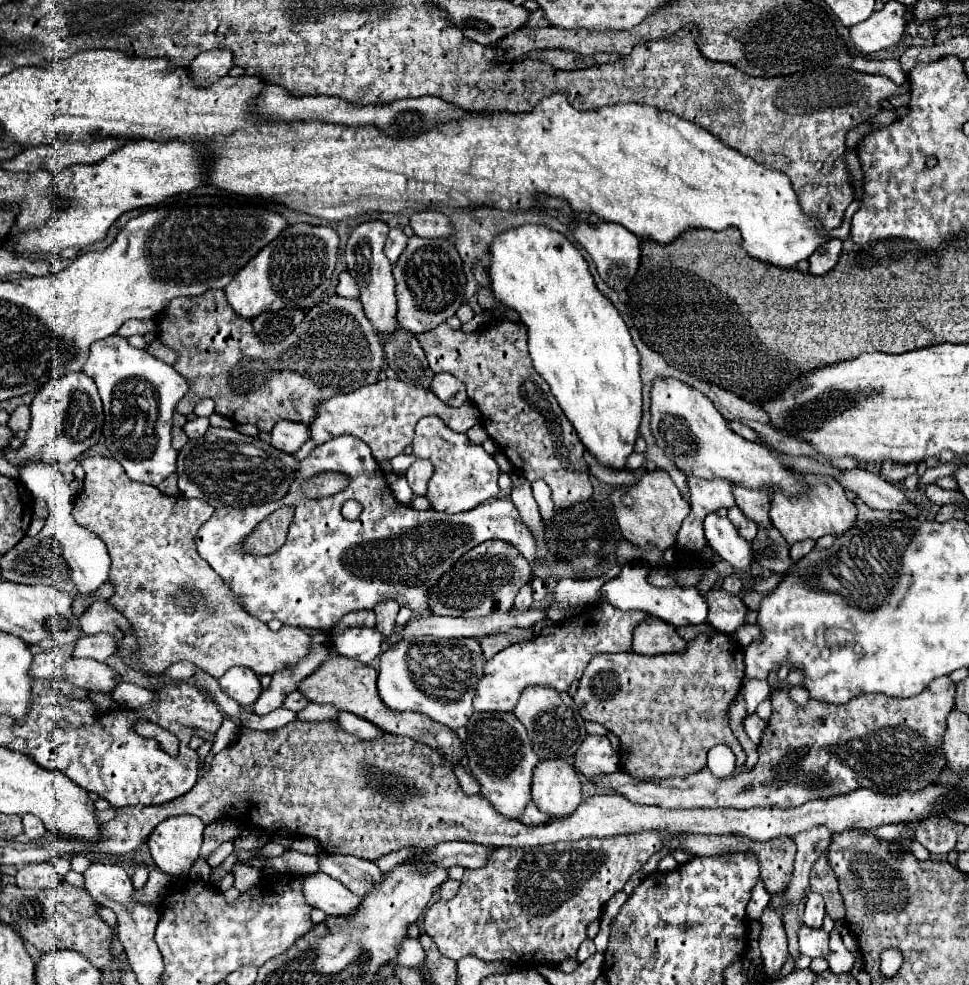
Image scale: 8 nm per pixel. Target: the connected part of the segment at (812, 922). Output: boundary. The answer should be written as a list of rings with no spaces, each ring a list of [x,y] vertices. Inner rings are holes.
[[[809,892],[807,902],[805,902],[805,914],[803,914],[803,924],[809,928],[821,928],[825,918],[825,902],[819,898],[819,894]]]

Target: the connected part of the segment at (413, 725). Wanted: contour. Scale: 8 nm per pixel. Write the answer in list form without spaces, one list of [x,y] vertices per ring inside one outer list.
[[[331,654],[319,666],[317,672],[313,672],[309,678],[305,678],[299,684],[299,692],[303,692],[303,696],[311,702],[339,706],[339,710],[357,714],[357,716],[365,718],[367,722],[375,724],[377,728],[381,728],[383,732],[389,732],[393,736],[407,736],[407,738],[415,740],[417,744],[425,744],[433,750],[439,750],[439,754],[443,754],[443,758],[447,758],[447,762],[451,762],[451,764],[461,762],[461,752],[463,752],[461,750],[461,740],[455,732],[451,732],[451,728],[433,722],[425,714],[419,714],[419,712],[413,712],[413,710],[395,712],[395,710],[385,706],[385,702],[377,694],[377,670],[373,666],[363,666],[361,662],[355,662],[351,658]]]

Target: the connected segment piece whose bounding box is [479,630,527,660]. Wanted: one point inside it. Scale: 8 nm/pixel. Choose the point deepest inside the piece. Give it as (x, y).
(490, 645)

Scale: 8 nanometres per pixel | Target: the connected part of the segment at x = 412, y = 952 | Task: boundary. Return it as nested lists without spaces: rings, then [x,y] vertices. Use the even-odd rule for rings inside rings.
[[[405,938],[405,942],[399,946],[399,958],[395,964],[403,968],[419,968],[425,964],[425,950],[419,938]]]

